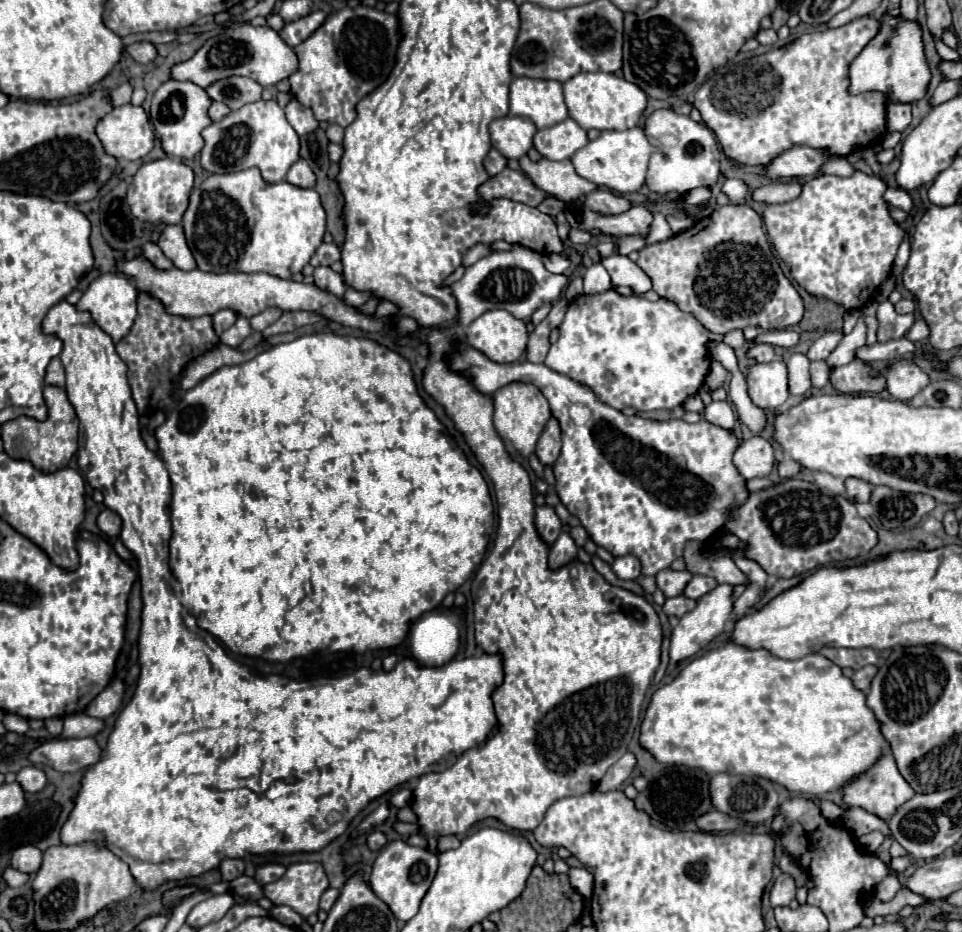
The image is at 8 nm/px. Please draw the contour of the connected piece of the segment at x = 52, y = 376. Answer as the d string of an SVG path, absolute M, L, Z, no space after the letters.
M54 357L46 369L46 385L64 387L64 367L58 357Z

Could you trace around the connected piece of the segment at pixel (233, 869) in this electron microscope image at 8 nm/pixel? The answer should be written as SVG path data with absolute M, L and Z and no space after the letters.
M224 859L220 863L220 873L224 881L234 881L236 877L244 875L244 861L242 859Z

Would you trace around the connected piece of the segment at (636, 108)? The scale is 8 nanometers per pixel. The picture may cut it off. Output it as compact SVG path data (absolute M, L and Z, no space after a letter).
M578 73L572 79L564 83L564 99L570 117L584 129L614 129L614 131L626 131L640 123L640 117L646 109L648 97L646 93L636 87L634 83L628 83L624 77L618 77L614 73Z

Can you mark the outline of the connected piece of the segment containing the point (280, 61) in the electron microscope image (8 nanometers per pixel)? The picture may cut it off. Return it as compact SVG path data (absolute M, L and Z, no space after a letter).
M242 23L236 29L228 29L222 35L208 39L188 61L176 63L170 69L170 79L190 81L202 89L208 89L212 83L226 79L230 75L242 75L258 81L262 87L276 85L280 79L290 77L298 67L296 53L288 47L274 29L268 25L254 27L250 23Z

